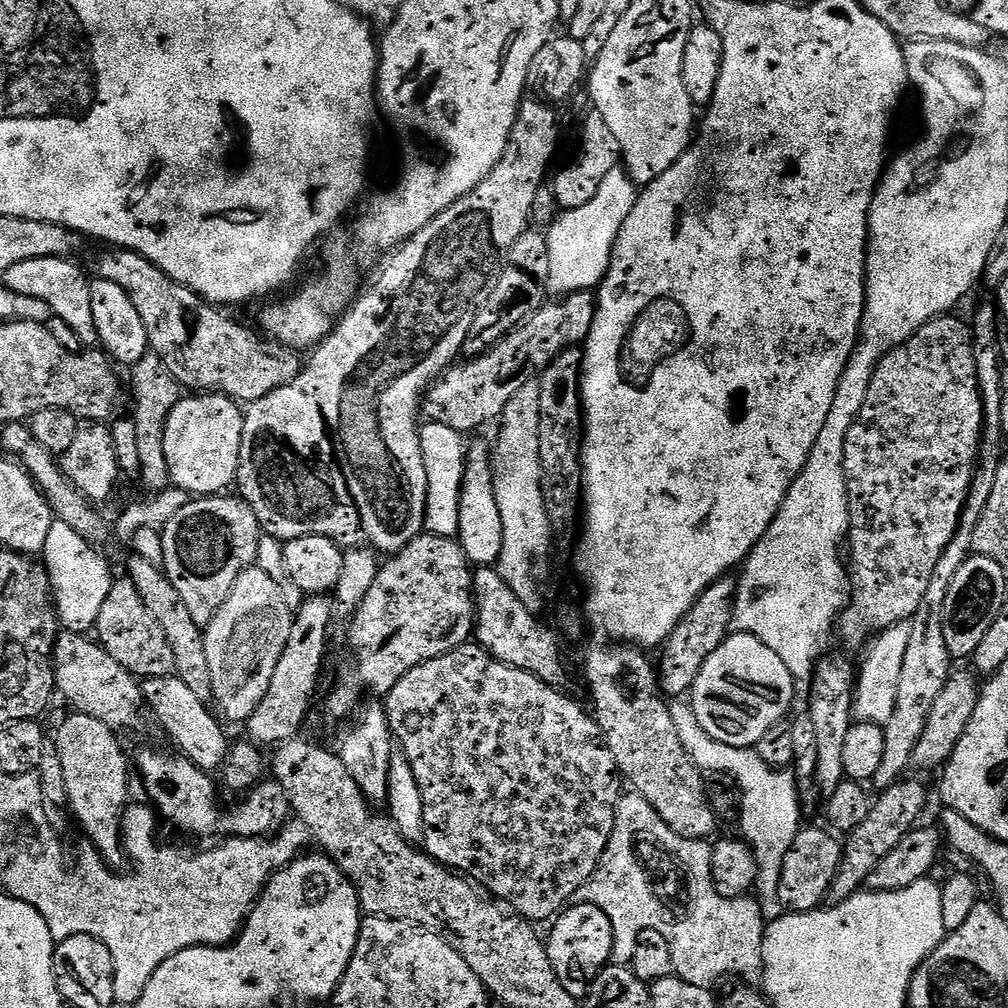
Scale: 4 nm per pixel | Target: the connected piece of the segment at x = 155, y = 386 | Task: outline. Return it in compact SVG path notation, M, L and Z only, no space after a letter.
M149 353L132 368L132 394L136 413L136 433L138 434L138 454L140 462L140 480L150 489L159 492L171 485L168 458L165 454L165 427L173 408L183 399L183 387L173 378L169 366L156 353Z

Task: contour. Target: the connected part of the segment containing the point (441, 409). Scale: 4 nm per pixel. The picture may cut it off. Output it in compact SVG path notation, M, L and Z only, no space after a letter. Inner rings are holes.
M593 291L573 292L571 295L557 299L558 302L547 301L543 307L535 309L531 316L527 317L520 325L481 353L480 357L468 362L454 364L439 380L428 389L423 401L422 412L431 423L449 426L461 434L468 432L492 421L492 423L503 415L505 406L509 404L510 398L522 388L531 383L541 372L548 367L558 354L567 348L581 345L588 337L596 316L597 297Z

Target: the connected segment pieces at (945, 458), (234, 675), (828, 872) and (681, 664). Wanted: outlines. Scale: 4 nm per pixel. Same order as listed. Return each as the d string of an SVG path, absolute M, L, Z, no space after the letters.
M945 314L931 320L912 335L905 344L890 350L880 359L874 374L870 378L870 390L866 390L864 408L858 414L850 434L846 434L844 443L844 477L848 491L848 530L846 533L846 556L850 561L850 599L848 607L840 614L838 621L838 640L848 648L863 649L877 634L893 628L896 624L911 621L912 616L926 596L934 566L938 565L943 551L954 538L958 530L959 518L964 513L964 503L972 485L972 476L976 472L976 457L980 455L980 434L984 431L984 407L978 386L978 370L974 370L974 346L972 329L956 317Z
M253 566L238 574L238 582L234 582L226 602L206 625L204 645L210 662L212 686L215 695L224 699L224 704L232 711L234 719L247 721L258 702L266 698L266 690L270 690L270 680L274 678L274 669L278 667L278 658L282 658L282 650L286 650L286 642L290 642L293 619L294 609L286 602L278 584L266 574L266 570Z
M801 827L798 838L794 838L794 842L788 847L786 862L782 862L782 870L778 874L780 885L776 888L781 909L789 913L812 912L825 903L836 871L840 868L842 851L841 841L836 841L837 837L831 831L828 832L823 832L820 828Z
M727 575L708 586L698 598L698 602L682 618L682 622L674 626L670 638L664 641L659 653L661 656L660 660L658 659L658 675L660 690L665 697L687 697L698 682L702 666L706 666L706 658L710 658L710 654L714 654L714 650L718 650L718 646L722 646L722 642L728 639L732 632L736 585L737 581Z

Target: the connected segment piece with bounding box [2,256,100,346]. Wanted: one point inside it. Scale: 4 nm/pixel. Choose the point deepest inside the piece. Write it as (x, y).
(56, 280)

